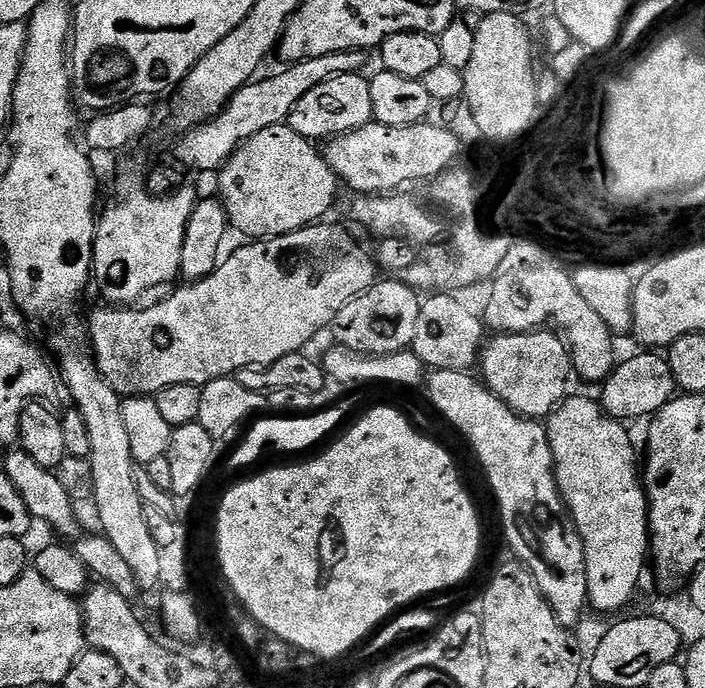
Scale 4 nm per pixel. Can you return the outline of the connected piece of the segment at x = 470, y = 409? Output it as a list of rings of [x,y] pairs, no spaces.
[[[458,368],[433,371],[426,380],[428,396],[437,413],[448,412],[476,442],[496,484],[491,495],[500,507],[504,536],[516,555],[513,557],[527,568],[556,617],[567,628],[575,629],[589,607],[586,554],[556,485],[548,429],[535,419],[517,414],[472,374]]]

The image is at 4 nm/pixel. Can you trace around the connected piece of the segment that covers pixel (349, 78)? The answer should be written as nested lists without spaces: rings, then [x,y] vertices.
[[[347,72],[338,78],[330,78],[330,82],[322,82],[322,86],[314,86],[310,94],[302,94],[298,106],[294,106],[286,122],[307,140],[324,142],[331,137],[358,130],[373,123],[373,120],[369,77]]]

